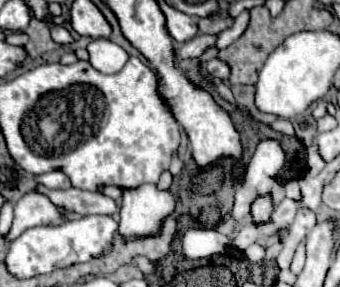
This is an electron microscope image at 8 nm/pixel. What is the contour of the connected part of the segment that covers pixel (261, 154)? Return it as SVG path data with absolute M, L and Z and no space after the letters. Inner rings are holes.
M262 140L246 168L244 184L236 190L236 202L232 218L244 220L250 214L250 206L258 196L268 194L268 178L276 178L286 162L284 150L276 140Z

